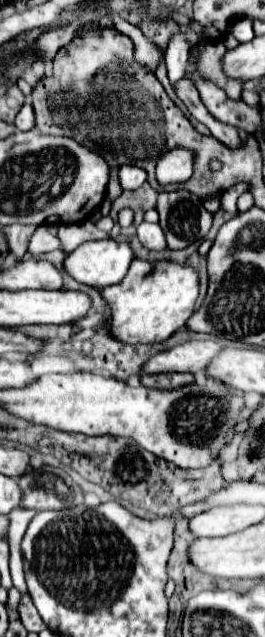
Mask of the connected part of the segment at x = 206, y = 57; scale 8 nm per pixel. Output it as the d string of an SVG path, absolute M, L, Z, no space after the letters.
M220 41L218 43L202 43L202 45L194 45L194 49L190 49L190 61L196 63L196 73L202 79L208 79L214 85L218 85L220 89L224 89L230 99L240 99L242 83L228 79L222 71L224 53L226 53L226 47Z

